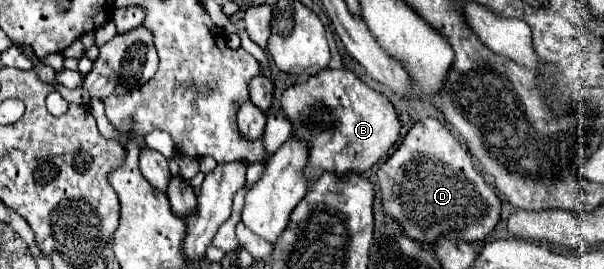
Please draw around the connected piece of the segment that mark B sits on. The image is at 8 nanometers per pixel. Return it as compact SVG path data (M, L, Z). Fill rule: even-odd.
M324 68L316 76L286 88L280 106L292 124L294 138L308 144L308 164L302 172L306 180L320 178L324 170L336 176L348 172L362 174L398 140L400 122L392 102L348 70Z

